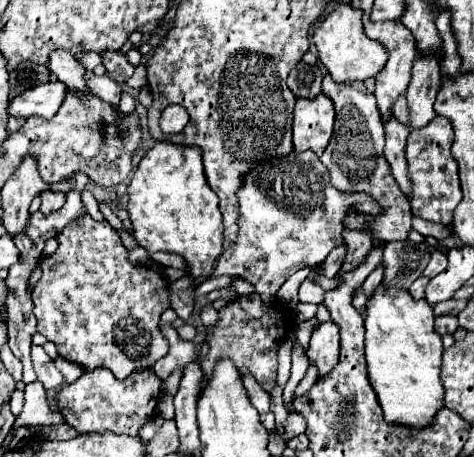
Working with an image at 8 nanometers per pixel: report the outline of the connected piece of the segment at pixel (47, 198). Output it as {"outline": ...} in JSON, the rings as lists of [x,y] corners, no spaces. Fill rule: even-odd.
{"outline":[[[43,192],[41,200],[43,200],[41,202],[41,212],[45,216],[49,216],[49,214],[57,212],[65,204],[65,194],[61,194],[61,192]]]}

